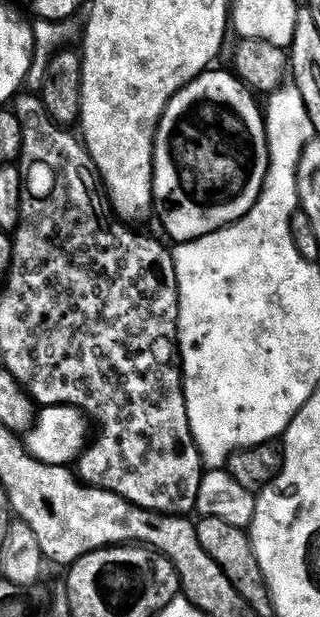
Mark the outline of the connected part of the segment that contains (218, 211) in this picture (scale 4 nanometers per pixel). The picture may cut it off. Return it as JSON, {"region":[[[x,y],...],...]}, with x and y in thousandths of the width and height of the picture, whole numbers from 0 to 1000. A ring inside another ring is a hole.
{"region":[[[656,112],[634,117],[609,131],[597,131],[556,151],[522,170],[509,183],[503,199],[491,204],[491,220],[478,224],[478,327],[484,331],[484,348],[503,353],[522,379],[541,386],[544,395],[603,394],[622,384],[647,384],[647,378],[672,378],[734,358],[747,358],[809,326],[816,310],[828,303],[828,288],[841,279],[841,230],[828,214],[828,188],[819,169],[803,169],[806,156],[781,147],[738,120],[713,113],[678,115]]]}

